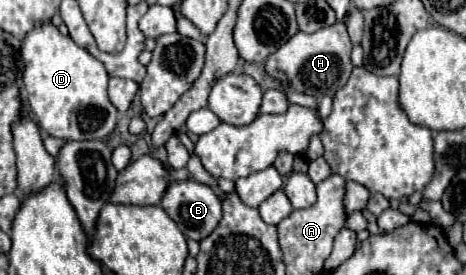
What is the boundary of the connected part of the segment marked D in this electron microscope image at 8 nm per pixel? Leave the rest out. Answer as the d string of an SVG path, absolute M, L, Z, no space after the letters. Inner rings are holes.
M38 23L22 41L24 89L40 129L52 137L84 141L104 139L114 131L118 111L108 99L108 73L86 49L62 35L52 23Z

